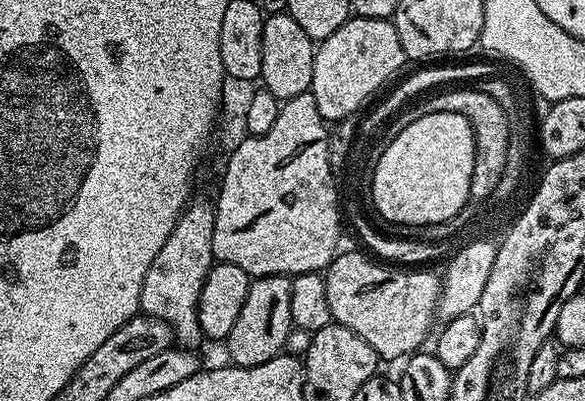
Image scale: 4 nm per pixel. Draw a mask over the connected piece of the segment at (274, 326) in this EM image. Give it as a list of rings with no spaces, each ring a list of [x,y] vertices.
[[[271,274],[253,281],[246,292],[246,304],[238,312],[234,328],[226,339],[228,346],[227,361],[233,366],[257,366],[266,364],[266,360],[276,358],[284,349],[286,336],[294,329],[290,316],[290,288],[292,278],[283,274]]]

